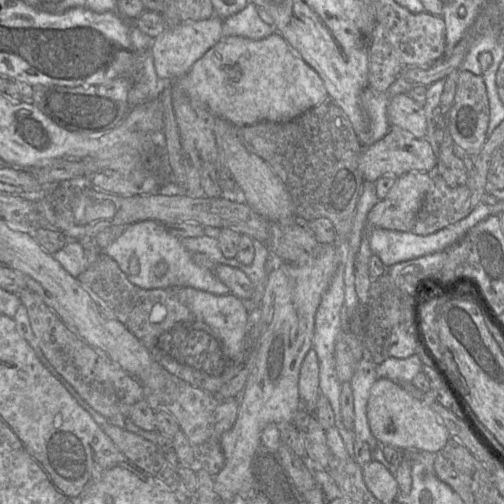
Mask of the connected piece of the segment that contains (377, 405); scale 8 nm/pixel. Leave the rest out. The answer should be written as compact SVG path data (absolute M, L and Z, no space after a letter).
M378 378L373 383L366 413L370 430L377 441L403 452L436 454L450 439L447 428L430 406L411 396L400 384L386 378Z

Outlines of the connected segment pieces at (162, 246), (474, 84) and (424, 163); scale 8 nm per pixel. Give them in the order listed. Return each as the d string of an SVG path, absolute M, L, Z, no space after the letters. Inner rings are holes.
M155 220L139 221L120 228L117 237L110 245L101 249L101 252L116 261L128 280L141 288L190 287L215 295L231 293L213 271L199 267L193 261L192 253L182 245L180 238L171 234L163 223ZM131 256L136 256L138 259L139 271L136 275L131 274L129 270ZM160 263L167 265L164 274L161 274L158 266Z
M462 71L457 81L453 105L447 113L447 129L454 143L470 156L477 156L487 140L490 108L483 79L469 71Z
M391 127L379 141L364 146L360 158L360 171L364 181L375 182L382 176L402 176L408 172L435 172L438 159L427 139L418 139L399 127Z

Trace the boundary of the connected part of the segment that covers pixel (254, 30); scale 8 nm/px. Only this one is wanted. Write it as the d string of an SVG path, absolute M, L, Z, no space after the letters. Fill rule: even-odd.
M251 2L238 13L224 19L222 23L222 37L241 36L260 40L275 32L275 27L267 25L260 18L256 5Z

